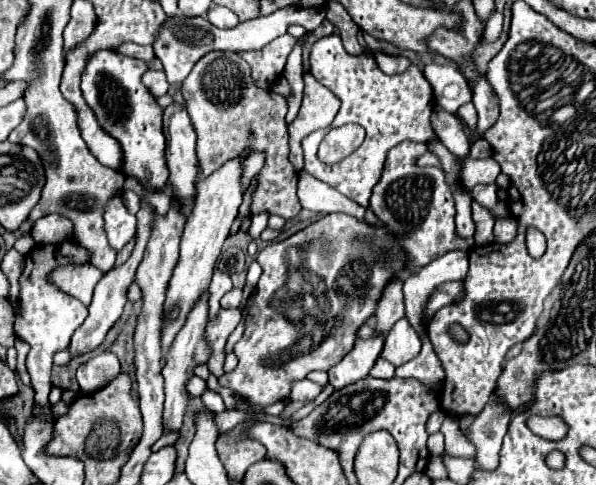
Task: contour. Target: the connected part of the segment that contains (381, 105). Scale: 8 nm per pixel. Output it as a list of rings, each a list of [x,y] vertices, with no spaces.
[[[337,34],[325,36],[311,46],[309,66],[311,66],[309,72],[323,86],[327,86],[331,92],[335,92],[341,100],[341,110],[337,114],[337,120],[333,120],[331,128],[355,122],[365,128],[367,136],[365,136],[365,142],[353,154],[343,158],[341,162],[323,164],[317,158],[317,148],[319,148],[321,140],[325,138],[327,130],[317,130],[317,132],[309,134],[303,140],[303,152],[305,152],[303,170],[307,174],[315,176],[317,180],[329,184],[331,188],[339,190],[347,198],[355,200],[357,204],[369,206],[371,190],[379,182],[379,176],[381,176],[385,160],[387,160],[387,152],[393,146],[401,144],[403,140],[421,142],[421,144],[431,144],[431,142],[439,140],[430,123],[433,110],[432,88],[425,80],[423,72],[415,64],[411,64],[407,68],[407,72],[403,72],[403,74],[387,76],[379,70],[373,54],[367,54],[367,50],[359,56],[349,56],[343,50],[343,44]]]

